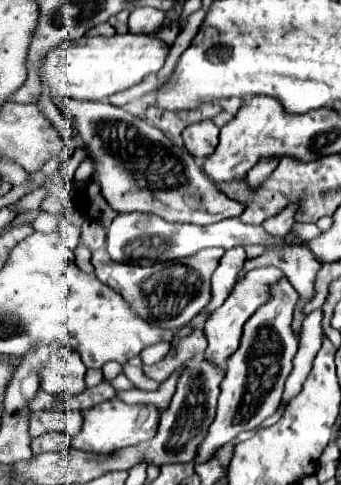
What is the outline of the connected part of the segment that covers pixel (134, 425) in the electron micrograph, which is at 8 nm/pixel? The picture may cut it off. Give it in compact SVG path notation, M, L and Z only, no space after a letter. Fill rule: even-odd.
M118 398L101 402L89 410L83 410L83 426L81 432L77 434L77 448L85 452L95 452L95 454L111 454L119 448L133 446L137 442L153 438L157 434L157 422L159 422L161 410L153 404L126 404Z

